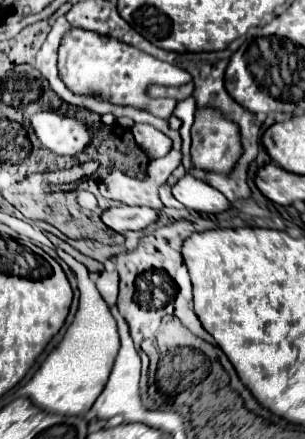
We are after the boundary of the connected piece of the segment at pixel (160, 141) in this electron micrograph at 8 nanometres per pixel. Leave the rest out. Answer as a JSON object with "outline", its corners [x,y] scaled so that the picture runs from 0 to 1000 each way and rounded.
{"outline":[[[449,280],[430,294],[449,330],[489,353],[489,362],[515,362],[515,358],[541,358],[561,344],[561,317],[548,308],[534,308],[528,298],[515,298],[502,285],[469,285]]]}

